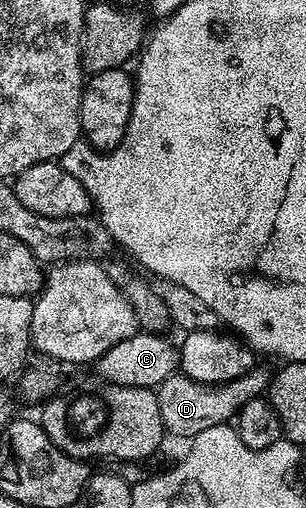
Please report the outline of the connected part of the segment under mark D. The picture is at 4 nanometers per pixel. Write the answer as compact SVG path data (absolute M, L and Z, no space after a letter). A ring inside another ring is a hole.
M263 364L248 370L232 382L220 382L217 386L207 386L203 382L195 382L181 372L170 374L157 388L157 404L161 408L161 424L168 435L190 440L197 437L205 428L213 428L230 423L238 415L239 410L249 400L268 393L273 374Z

